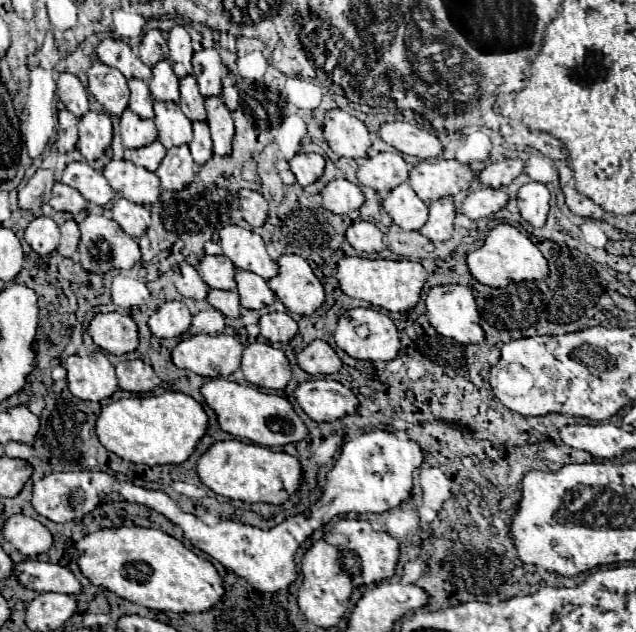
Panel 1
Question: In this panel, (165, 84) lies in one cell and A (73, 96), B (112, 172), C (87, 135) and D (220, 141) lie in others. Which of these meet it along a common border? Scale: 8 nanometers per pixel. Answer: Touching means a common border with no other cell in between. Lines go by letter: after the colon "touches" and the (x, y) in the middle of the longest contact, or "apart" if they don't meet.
A: apart
B: apart
C: apart
D: apart

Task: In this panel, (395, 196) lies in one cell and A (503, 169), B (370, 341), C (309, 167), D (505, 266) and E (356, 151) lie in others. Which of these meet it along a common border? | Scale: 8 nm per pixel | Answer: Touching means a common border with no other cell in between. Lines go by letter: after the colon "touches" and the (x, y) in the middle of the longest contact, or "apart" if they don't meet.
A: apart
B: apart
C: apart
D: apart
E: apart

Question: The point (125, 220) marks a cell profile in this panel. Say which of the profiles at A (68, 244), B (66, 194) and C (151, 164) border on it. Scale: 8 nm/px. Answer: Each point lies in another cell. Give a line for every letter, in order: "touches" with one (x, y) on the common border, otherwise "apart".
A: apart
B: apart
C: apart

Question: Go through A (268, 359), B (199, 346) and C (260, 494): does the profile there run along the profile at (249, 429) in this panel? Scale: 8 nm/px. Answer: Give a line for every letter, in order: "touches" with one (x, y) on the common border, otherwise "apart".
A: touches (262, 388)
B: touches (220, 376)
C: touches (265, 446)

